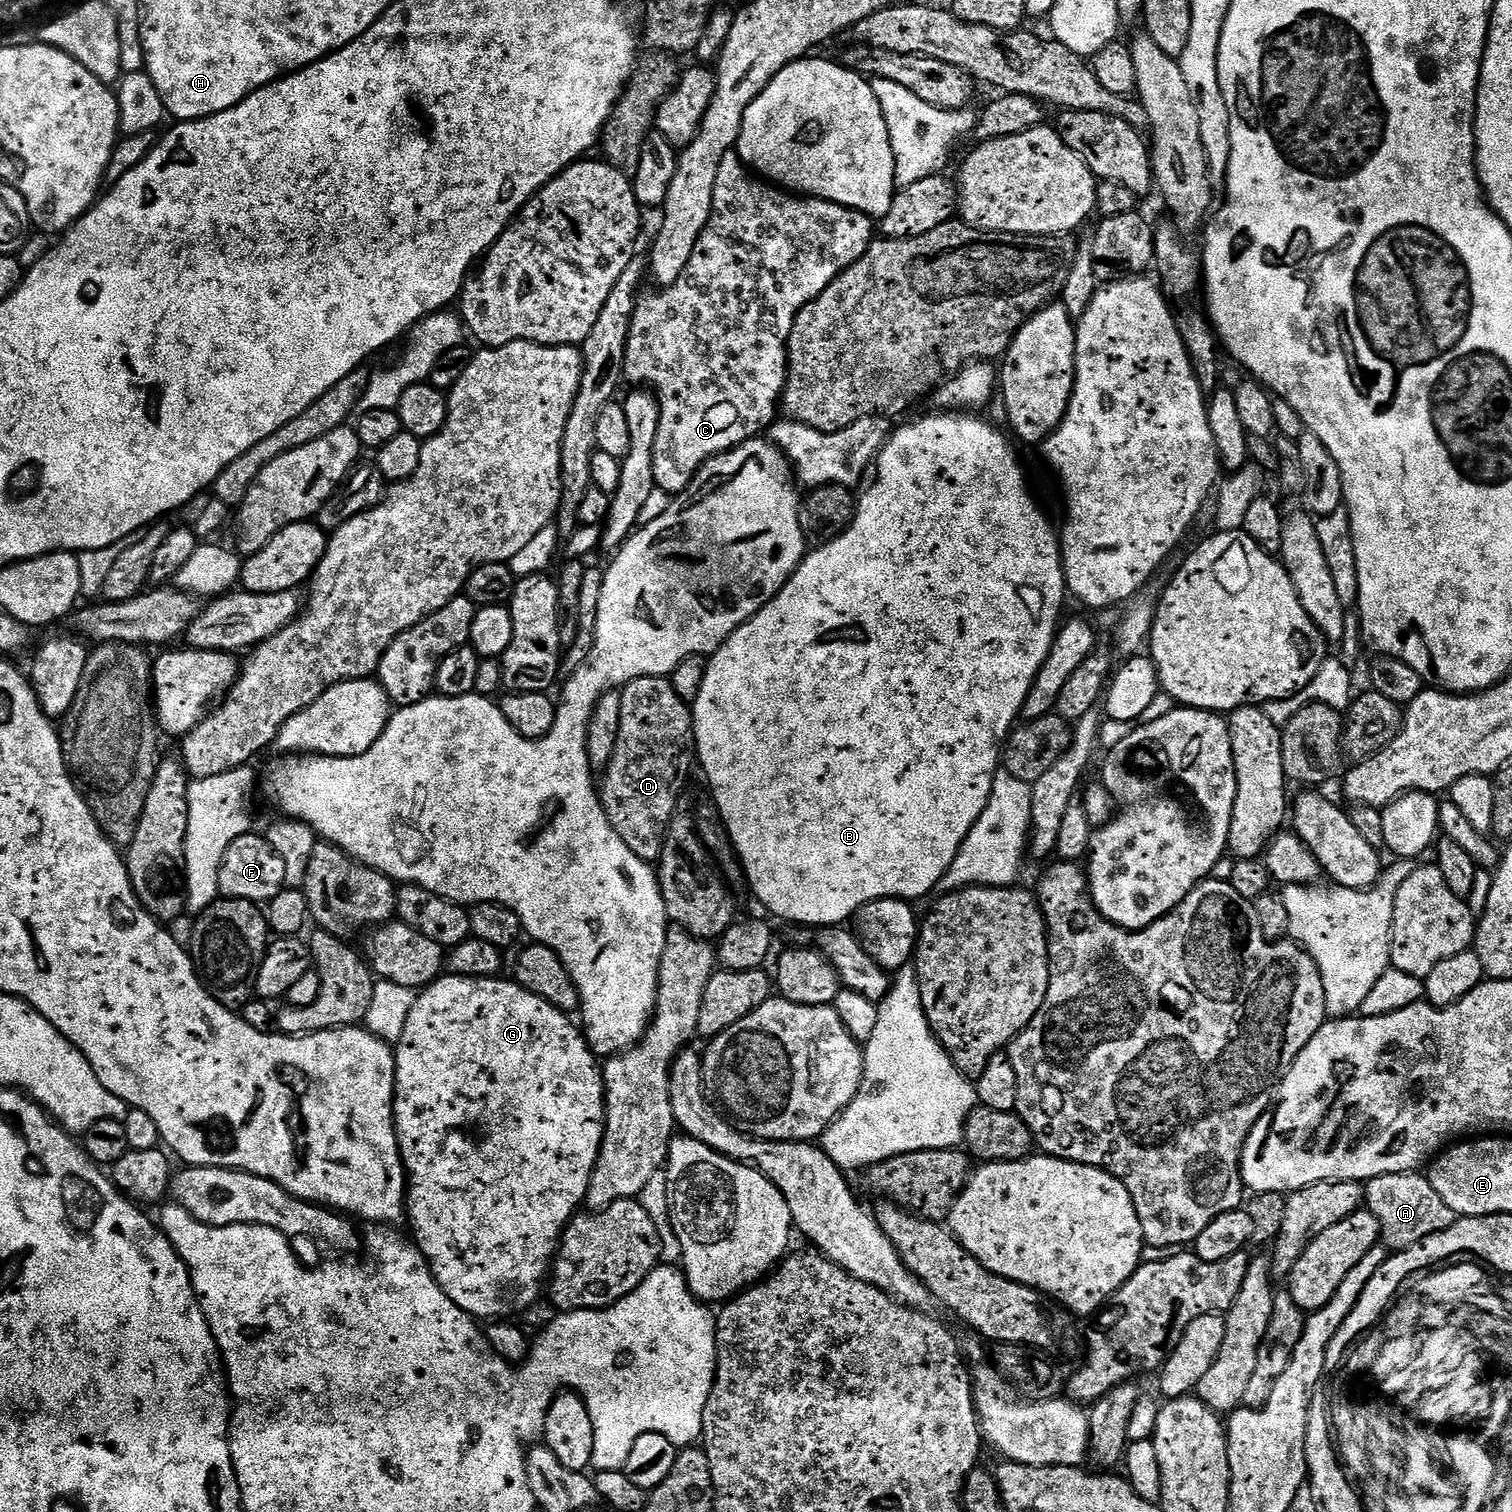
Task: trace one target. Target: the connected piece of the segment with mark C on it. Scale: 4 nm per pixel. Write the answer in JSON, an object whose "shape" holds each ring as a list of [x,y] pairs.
{"shape":[[[735,150],[728,152],[726,158],[722,158],[722,166],[718,166],[718,182],[714,182],[712,213],[708,219],[708,225],[702,230],[694,246],[694,252],[690,254],[690,260],[686,262],[686,270],[682,270],[678,282],[674,282],[669,288],[655,290],[656,292],[645,291],[637,299],[624,351],[623,379],[627,383],[629,380],[632,386],[647,386],[660,404],[658,438],[654,438],[654,482],[661,493],[663,491],[672,492],[671,494],[683,492],[684,487],[696,477],[696,472],[707,460],[720,456],[748,440],[757,439],[763,433],[760,431],[764,427],[765,431],[777,419],[784,394],[784,383],[788,380],[788,339],[796,321],[796,315],[811,300],[818,298],[818,294],[822,294],[822,290],[826,290],[826,286],[830,286],[830,282],[834,282],[838,274],[854,266],[854,262],[858,262],[858,258],[866,254],[873,239],[873,217],[856,212],[852,208],[843,208],[840,204],[829,200],[805,198],[803,195],[781,190],[753,175],[741,160],[740,153]]]}

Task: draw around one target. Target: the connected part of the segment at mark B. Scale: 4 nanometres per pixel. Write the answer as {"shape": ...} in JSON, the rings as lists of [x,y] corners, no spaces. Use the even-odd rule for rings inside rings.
{"shape":[[[944,410],[936,415],[940,416],[924,416],[921,420],[906,425],[905,428],[897,427],[893,431],[887,444],[876,457],[874,468],[875,471],[880,471],[876,476],[876,481],[864,493],[859,493],[856,514],[852,517],[852,523],[833,540],[813,547],[796,567],[795,574],[786,582],[781,592],[743,626],[736,628],[727,642],[709,657],[706,678],[703,679],[699,696],[696,697],[690,708],[692,733],[696,736],[694,752],[695,755],[700,755],[700,764],[704,767],[704,774],[718,808],[717,815],[727,829],[728,838],[743,869],[743,879],[752,887],[753,894],[760,899],[760,904],[766,911],[773,912],[778,919],[789,920],[792,924],[840,926],[851,921],[856,911],[862,906],[875,900],[894,898],[916,902],[919,896],[940,888],[940,880],[946,874],[946,870],[950,870],[950,862],[954,862],[966,834],[970,834],[974,822],[978,822],[982,810],[986,810],[992,783],[1002,764],[1002,749],[1014,725],[1021,719],[1026,698],[1030,694],[1036,675],[1042,670],[1050,654],[1052,643],[1056,640],[1058,625],[1061,623],[1060,611],[1064,608],[1066,585],[1064,557],[1060,550],[1058,528],[1057,525],[1054,526],[1048,521],[1047,514],[1040,509],[1039,502],[1032,497],[1028,476],[1024,473],[1023,466],[1020,465],[1020,456],[1012,449],[1013,441],[1011,439],[1008,441],[994,425],[987,424],[980,414],[969,414],[964,410]]]}

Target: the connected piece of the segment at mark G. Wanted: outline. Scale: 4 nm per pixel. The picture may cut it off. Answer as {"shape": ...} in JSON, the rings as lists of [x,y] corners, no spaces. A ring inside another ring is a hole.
{"shape":[[[441,975],[417,995],[414,1010],[406,1018],[406,1030],[402,1030],[402,1038],[394,1048],[396,1097],[392,1099],[392,1113],[406,1173],[406,1220],[412,1223],[414,1243],[432,1269],[436,1285],[448,1295],[450,1302],[484,1322],[515,1317],[515,1312],[526,1311],[542,1296],[542,1285],[564,1229],[588,1199],[588,1183],[604,1137],[604,1074],[601,1061],[585,1040],[583,1031],[572,1025],[573,1017],[569,1013],[550,1006],[550,1002],[530,994],[530,990],[511,979],[502,979]]]}

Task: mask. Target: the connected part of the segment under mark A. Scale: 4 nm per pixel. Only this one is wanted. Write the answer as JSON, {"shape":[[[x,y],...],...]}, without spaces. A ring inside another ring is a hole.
{"shape":[[[1416,1172],[1382,1174],[1367,1181],[1364,1202],[1367,1211],[1372,1212],[1380,1223],[1380,1239],[1383,1247],[1389,1250],[1414,1246],[1436,1232],[1445,1232],[1458,1219],[1456,1212],[1442,1202],[1442,1197],[1438,1190],[1434,1190],[1427,1175]]]}

